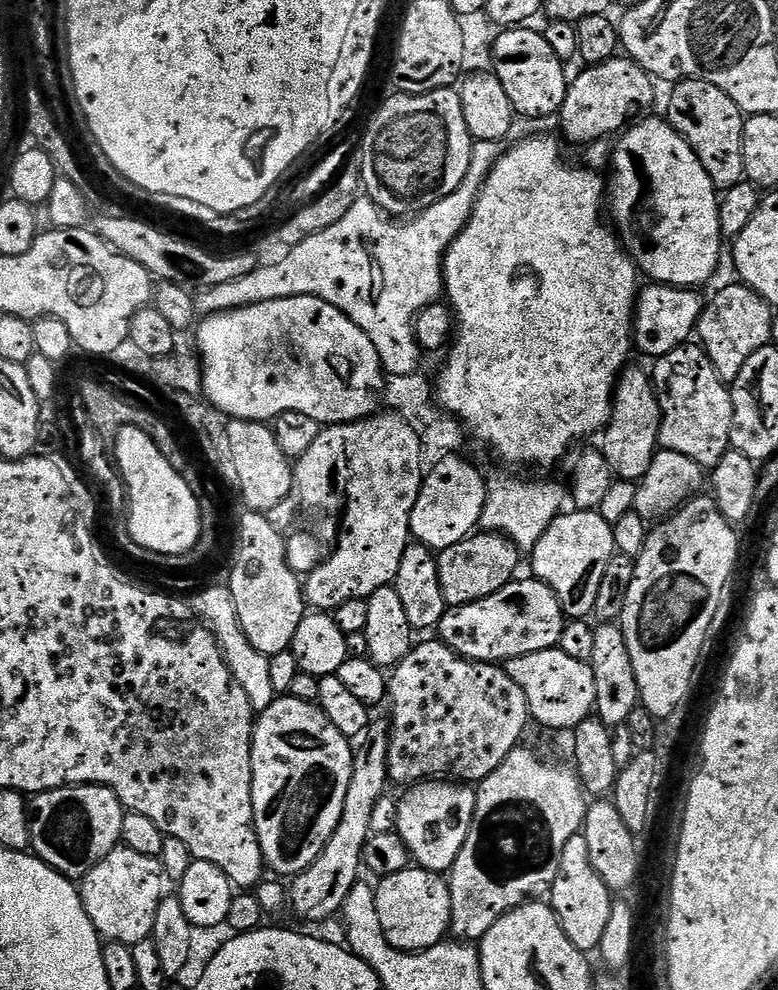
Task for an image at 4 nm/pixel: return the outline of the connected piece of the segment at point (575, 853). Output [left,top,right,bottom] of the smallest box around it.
[550,834,614,953]

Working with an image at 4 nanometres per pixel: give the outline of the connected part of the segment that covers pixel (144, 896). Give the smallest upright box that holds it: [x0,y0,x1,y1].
[78,846,166,946]

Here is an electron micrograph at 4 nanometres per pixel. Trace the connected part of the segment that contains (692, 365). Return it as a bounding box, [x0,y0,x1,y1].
[654,342,734,466]

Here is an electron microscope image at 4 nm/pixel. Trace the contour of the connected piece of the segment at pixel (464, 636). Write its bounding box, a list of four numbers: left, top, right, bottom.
[438,578,566,664]

